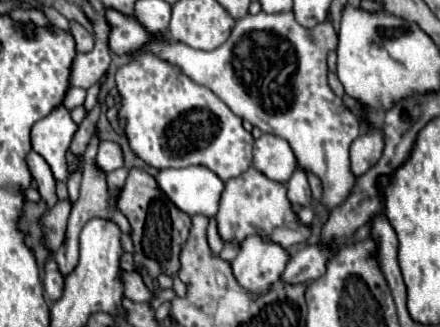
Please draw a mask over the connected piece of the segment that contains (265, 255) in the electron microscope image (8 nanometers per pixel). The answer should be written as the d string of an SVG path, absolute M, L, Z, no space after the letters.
M253 235L241 243L231 267L237 283L255 297L261 297L279 279L287 261L287 249Z

